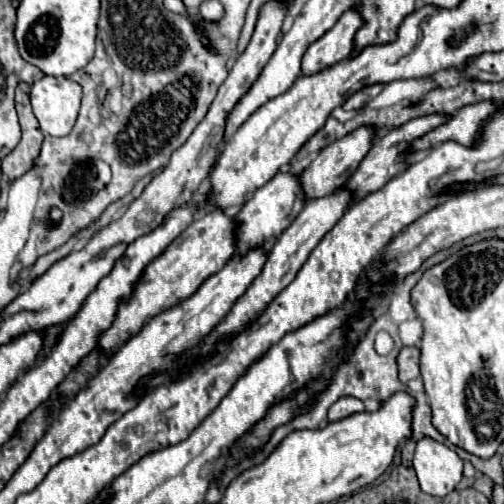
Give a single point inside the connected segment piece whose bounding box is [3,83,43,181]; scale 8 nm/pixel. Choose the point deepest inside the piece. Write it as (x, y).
(16, 164)

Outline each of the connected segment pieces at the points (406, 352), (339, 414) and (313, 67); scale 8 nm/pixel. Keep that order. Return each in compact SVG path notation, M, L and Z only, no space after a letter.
M403 347L397 355L397 369L399 369L401 383L407 383L407 381L419 377L419 349Z
M341 397L337 403L331 405L329 421L339 421L339 419L345 419L345 417L349 417L353 413L359 413L359 411L365 411L363 401L355 399L355 397Z
M355 9L345 11L323 37L319 37L315 43L309 45L309 49L303 55L301 73L315 75L315 71L323 71L323 67L331 67L347 59L353 49L355 31L361 25L363 25L363 19Z

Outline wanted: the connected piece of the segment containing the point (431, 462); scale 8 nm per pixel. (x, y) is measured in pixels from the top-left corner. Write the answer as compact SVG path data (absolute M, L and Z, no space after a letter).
M419 439L413 455L413 469L425 493L443 497L463 477L463 459L435 439Z

